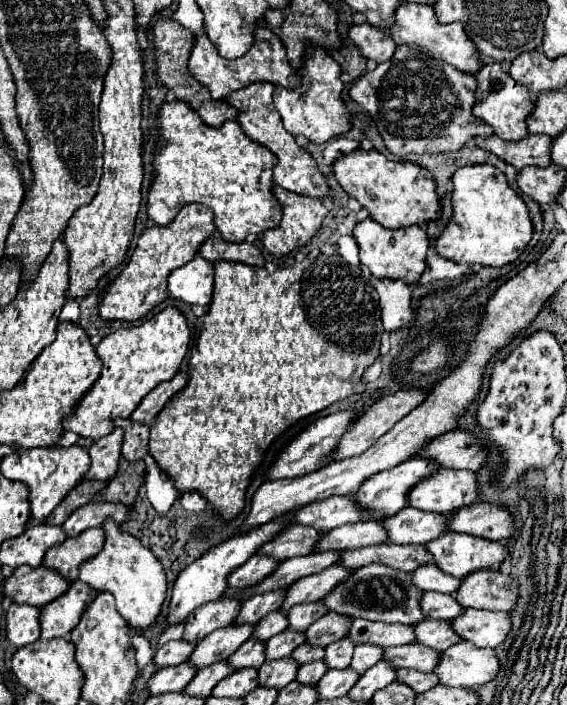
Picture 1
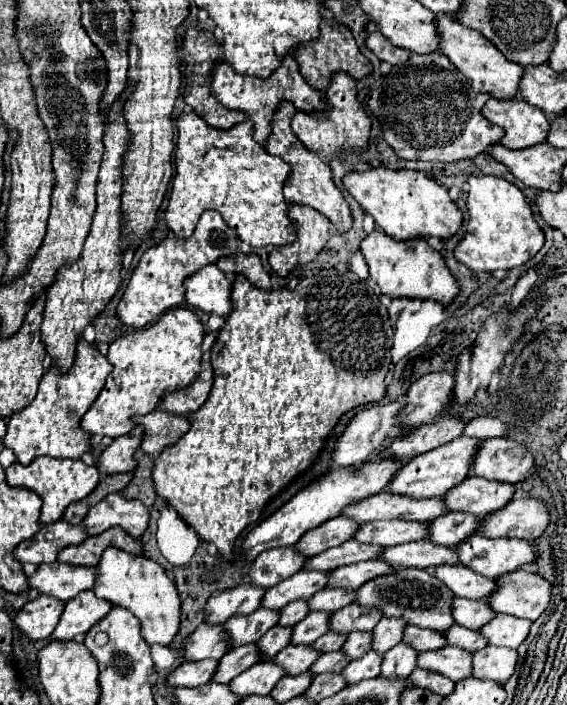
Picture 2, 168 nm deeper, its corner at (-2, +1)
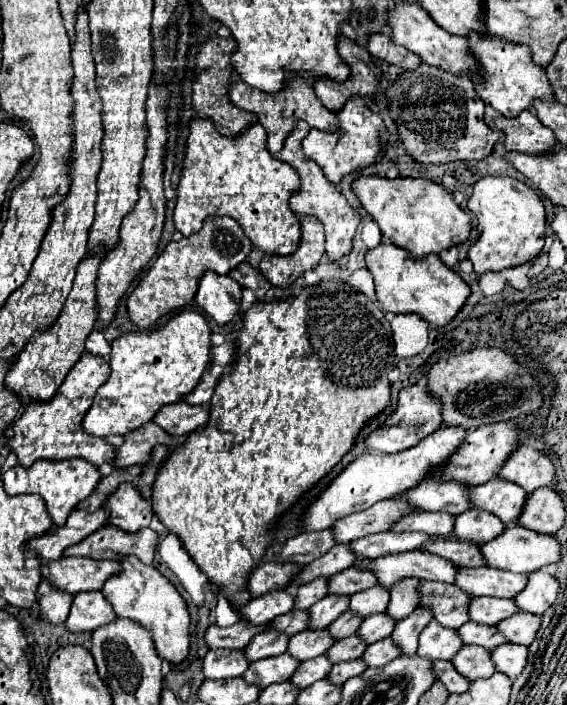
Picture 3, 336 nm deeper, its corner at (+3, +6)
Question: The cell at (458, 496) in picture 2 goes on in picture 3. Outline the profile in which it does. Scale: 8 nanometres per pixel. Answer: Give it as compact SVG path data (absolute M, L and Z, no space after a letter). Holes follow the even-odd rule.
M502 478L470 486L470 504L498 516L504 524L516 524L526 502L526 490Z

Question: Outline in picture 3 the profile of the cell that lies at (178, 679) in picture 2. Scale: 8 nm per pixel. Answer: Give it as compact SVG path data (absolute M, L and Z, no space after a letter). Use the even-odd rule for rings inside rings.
M208 650L202 660L202 674L210 680L222 678L236 678L242 676L248 668L248 660L244 658L242 650Z

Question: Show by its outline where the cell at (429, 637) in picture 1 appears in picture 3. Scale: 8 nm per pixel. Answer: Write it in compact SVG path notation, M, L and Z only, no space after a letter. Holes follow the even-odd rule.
M466 622L462 624L458 630L458 636L464 640L464 644L476 644L476 646L484 646L488 650L496 648L498 644L504 644L508 640L504 640L504 636L500 636L496 632L494 626L486 626L486 624L476 624L476 622Z

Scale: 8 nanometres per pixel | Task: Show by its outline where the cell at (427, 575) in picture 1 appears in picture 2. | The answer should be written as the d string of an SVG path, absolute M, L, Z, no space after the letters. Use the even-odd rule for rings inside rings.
M439 565L435 567L435 577L449 585L457 597L467 599L487 599L497 589L495 579L483 577L465 565Z

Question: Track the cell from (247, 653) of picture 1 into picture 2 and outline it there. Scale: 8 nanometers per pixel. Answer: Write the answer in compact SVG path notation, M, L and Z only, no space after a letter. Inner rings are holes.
M275 625L275 627L271 627L271 629L257 641L257 647L259 647L261 653L265 653L265 659L267 659L267 661L271 661L283 647L289 645L291 629L293 629L293 627Z

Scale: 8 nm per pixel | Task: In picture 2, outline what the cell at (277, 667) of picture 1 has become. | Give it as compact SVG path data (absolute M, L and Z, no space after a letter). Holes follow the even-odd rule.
M287 645L275 655L275 663L285 667L287 675L305 673L321 653L309 645Z

